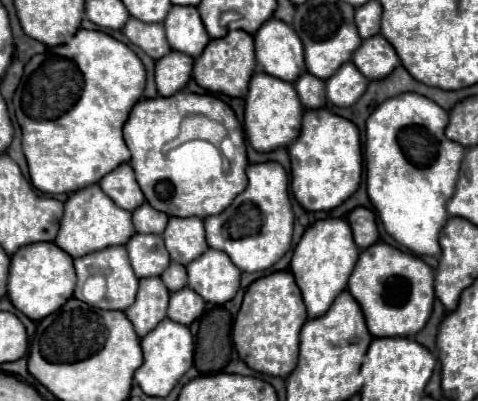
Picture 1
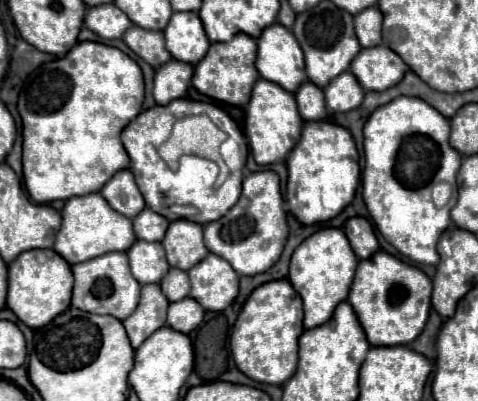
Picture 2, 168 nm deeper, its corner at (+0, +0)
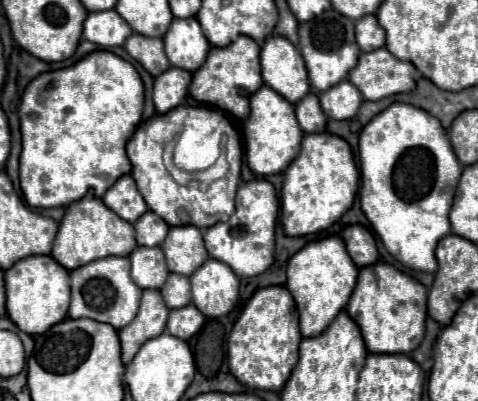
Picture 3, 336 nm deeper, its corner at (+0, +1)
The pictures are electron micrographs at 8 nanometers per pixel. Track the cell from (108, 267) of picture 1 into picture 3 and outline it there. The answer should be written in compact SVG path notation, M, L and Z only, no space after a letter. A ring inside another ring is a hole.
M104 257L88 265L70 271L72 279L72 301L68 309L70 319L94 319L98 323L108 323L116 331L126 327L138 313L142 289L130 279L128 257Z

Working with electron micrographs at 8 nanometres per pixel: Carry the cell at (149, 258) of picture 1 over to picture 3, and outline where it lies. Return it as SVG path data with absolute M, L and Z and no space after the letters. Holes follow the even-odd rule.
M136 247L130 253L130 263L132 279L140 289L160 289L170 273L160 247Z

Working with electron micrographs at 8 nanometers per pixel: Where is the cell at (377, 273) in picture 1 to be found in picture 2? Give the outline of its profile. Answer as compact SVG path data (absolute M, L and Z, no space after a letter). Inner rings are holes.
M378 250L374 256L360 260L348 302L372 346L398 346L410 344L422 332L430 314L430 294L432 282L420 268Z

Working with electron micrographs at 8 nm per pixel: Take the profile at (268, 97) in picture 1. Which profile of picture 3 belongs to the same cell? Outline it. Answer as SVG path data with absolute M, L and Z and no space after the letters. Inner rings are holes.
M266 85L260 87L250 97L250 117L244 123L244 149L248 167L260 177L284 173L286 167L296 159L300 141L302 129L294 119L294 105L286 103L286 99L282 99L282 95L278 95L274 89Z

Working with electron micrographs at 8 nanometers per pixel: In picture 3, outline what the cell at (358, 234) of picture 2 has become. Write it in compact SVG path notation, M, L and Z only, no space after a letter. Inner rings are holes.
M350 225L342 231L342 239L346 243L346 249L352 257L352 261L358 267L374 265L378 261L378 249L374 235L364 225Z

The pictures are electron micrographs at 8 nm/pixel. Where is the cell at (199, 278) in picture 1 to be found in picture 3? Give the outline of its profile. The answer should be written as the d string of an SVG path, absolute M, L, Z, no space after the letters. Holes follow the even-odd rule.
M208 259L194 275L192 281L192 303L206 317L228 315L238 301L238 277L226 263Z

